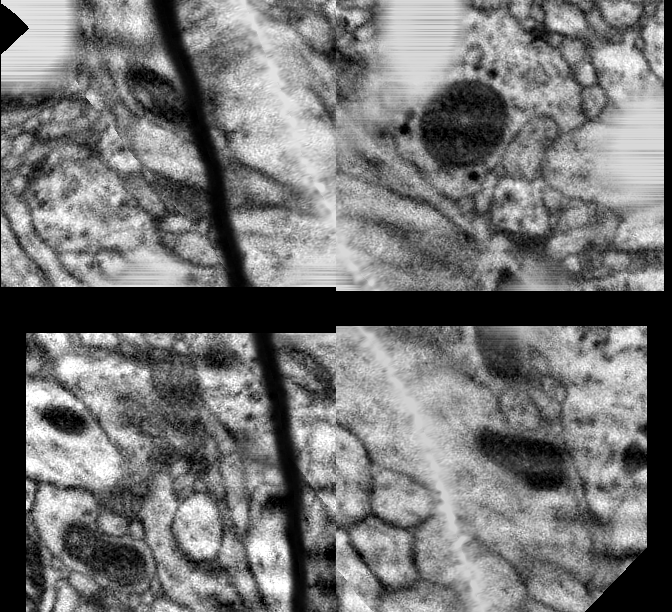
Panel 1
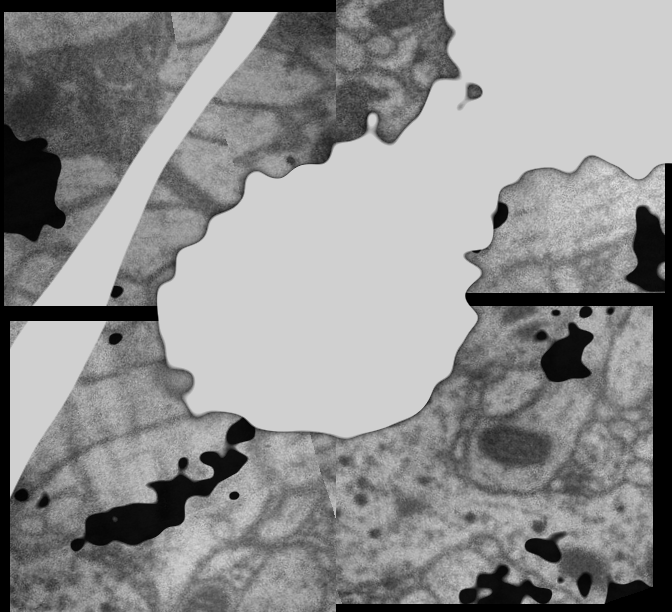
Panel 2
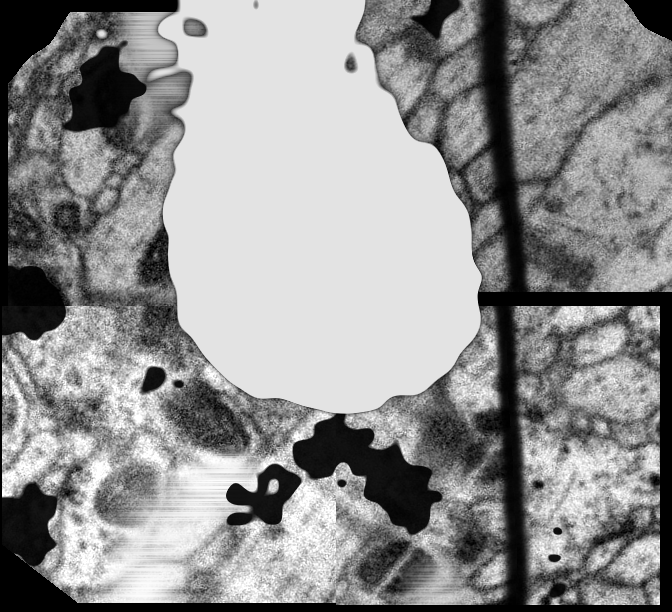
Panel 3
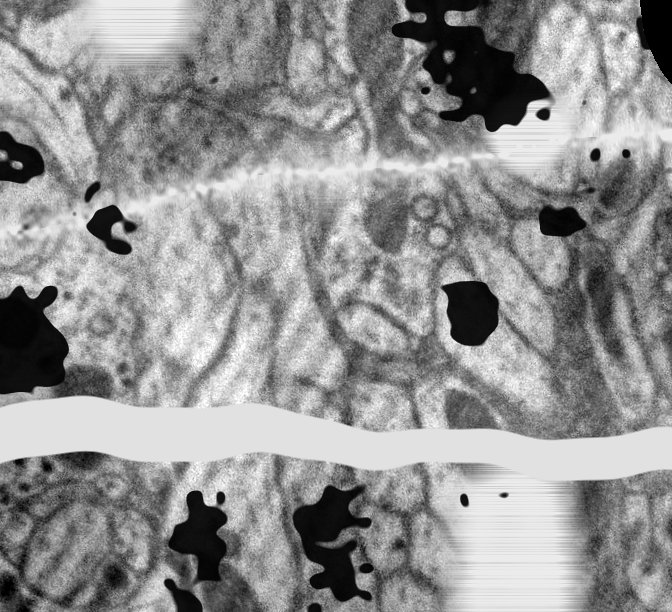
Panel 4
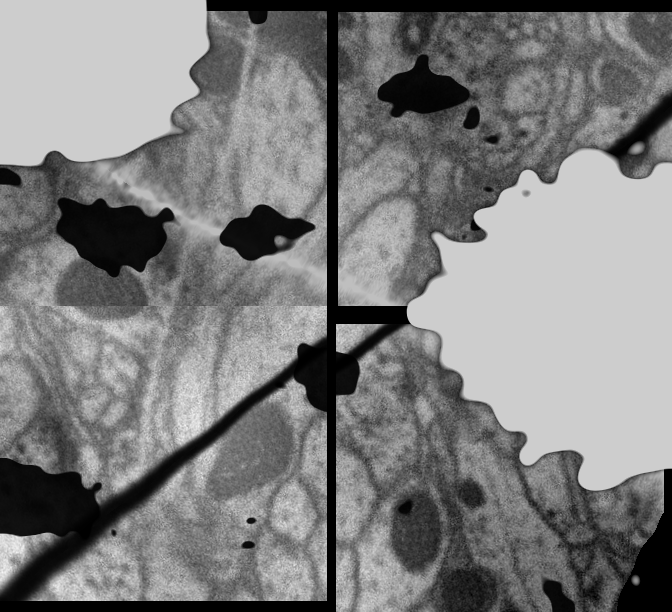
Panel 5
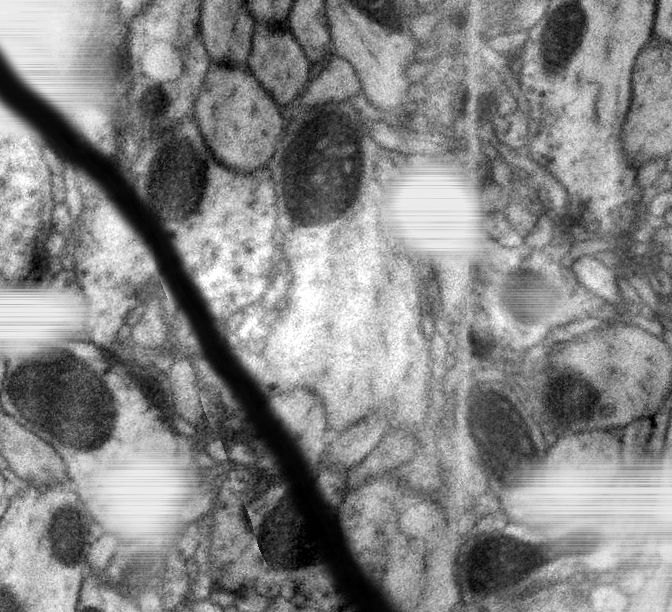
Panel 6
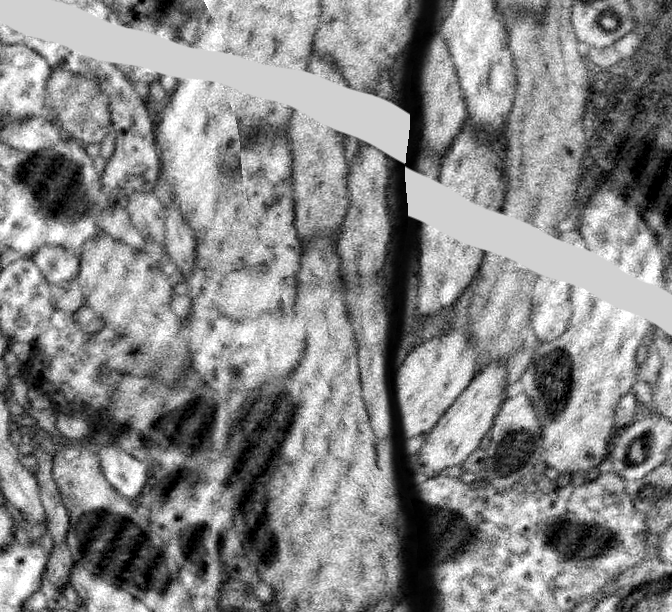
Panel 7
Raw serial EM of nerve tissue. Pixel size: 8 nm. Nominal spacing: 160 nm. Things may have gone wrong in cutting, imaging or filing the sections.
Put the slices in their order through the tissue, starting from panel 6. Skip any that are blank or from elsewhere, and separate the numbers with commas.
6, 5, 1, 4, 2, 3, 7

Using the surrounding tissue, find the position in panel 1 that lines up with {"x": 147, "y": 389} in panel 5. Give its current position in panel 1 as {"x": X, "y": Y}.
{"x": 491, "y": 240}

